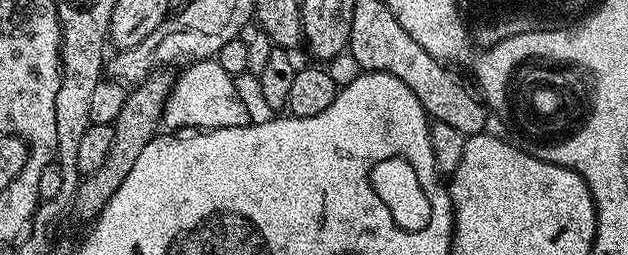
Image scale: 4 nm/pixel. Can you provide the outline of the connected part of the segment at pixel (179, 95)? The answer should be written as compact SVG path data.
M215 58L197 59L183 68L184 73L173 82L172 92L164 102L163 126L169 132L175 133L181 129L211 129L214 127L246 127L253 122L254 115L248 112L248 103L240 96L236 88L237 80L222 65L218 65Z

